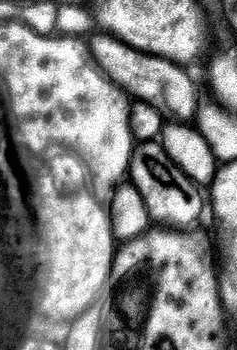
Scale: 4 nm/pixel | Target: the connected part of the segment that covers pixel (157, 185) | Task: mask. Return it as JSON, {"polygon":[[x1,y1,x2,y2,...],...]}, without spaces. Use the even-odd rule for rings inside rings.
{"polygon":[[161,141,143,142,134,149,133,160,130,162,129,181,140,192,140,196,144,196,144,204,148,208,151,219,155,223,161,224,166,228,173,228,178,232,186,232,194,226,202,218,202,213,207,213,208,198,204,195,203,187,198,186,188,176,184,176,184,172,180,172,180,168,176,168,176,164,172,164,172,156,168,156,168,152,164,152]]}

